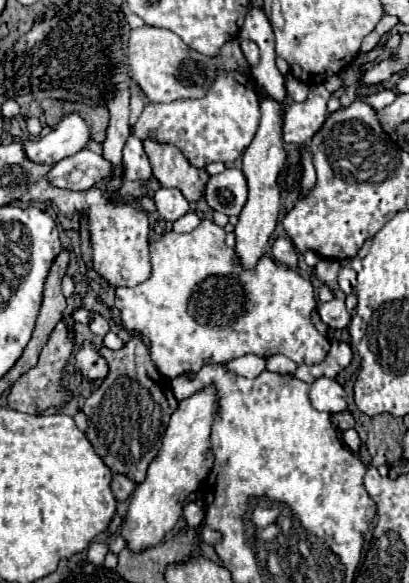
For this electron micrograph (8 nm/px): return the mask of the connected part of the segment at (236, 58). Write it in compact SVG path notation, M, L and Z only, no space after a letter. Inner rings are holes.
M142 26L142 28L130 30L126 56L128 56L128 68L130 68L132 80L140 86L146 100L150 102L174 102L180 98L202 98L214 82L216 68L240 70L240 72L250 70L236 38L230 40L222 48L222 56L208 58L188 48L174 32L164 30L164 28L154 28L154 26Z

